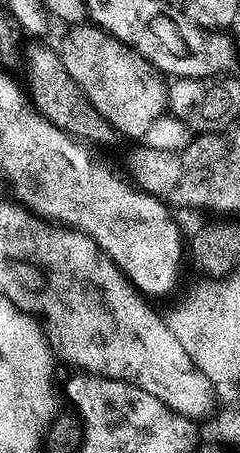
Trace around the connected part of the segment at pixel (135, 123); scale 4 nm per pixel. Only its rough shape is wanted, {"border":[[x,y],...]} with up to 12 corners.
{"border":[[103,28],[57,44],[69,78],[120,137],[168,111],[168,81]]}

